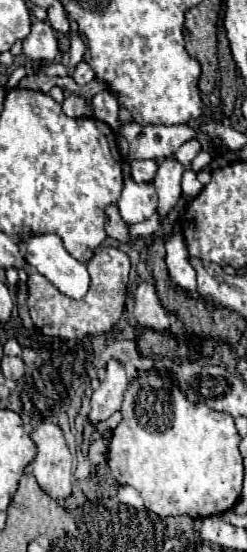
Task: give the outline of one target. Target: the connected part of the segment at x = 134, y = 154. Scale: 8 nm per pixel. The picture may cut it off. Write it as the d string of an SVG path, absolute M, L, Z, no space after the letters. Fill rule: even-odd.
M122 123L120 135L130 143L130 153L124 161L124 175L130 175L130 161L138 159L166 159L176 153L176 149L198 137L198 131L190 125L138 125L138 123Z

